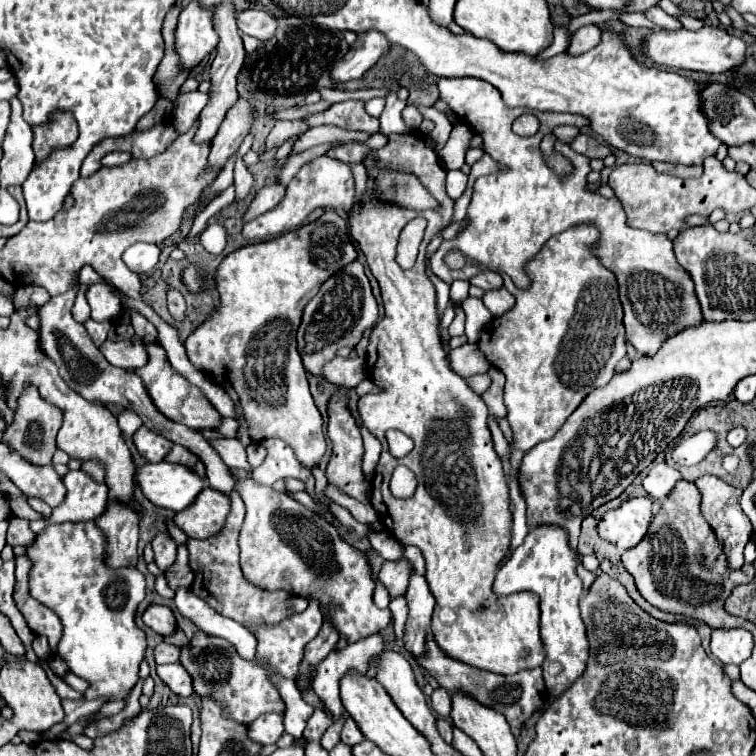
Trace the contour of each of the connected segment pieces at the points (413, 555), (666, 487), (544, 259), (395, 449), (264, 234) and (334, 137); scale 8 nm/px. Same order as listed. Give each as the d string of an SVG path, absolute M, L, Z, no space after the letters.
M402 544L402 547L404 556L409 559L414 572L419 575L423 575L423 573L425 573L425 561L423 561L421 551L412 545Z
M657 463L643 479L643 487L647 489L647 493L651 497L655 497L657 501L663 501L673 491L673 487L679 479L681 479L681 473L675 467L667 465L667 463Z
M591 223L569 227L567 231L551 237L541 253L529 263L527 271L533 285L527 291L517 289L509 275L503 277L503 287L515 295L515 305L505 315L493 319L487 331L481 331L479 347L487 361L501 369L507 377L505 405L507 421L513 429L513 449L529 451L537 443L551 439L563 421L579 407L579 403L597 387L609 383L615 373L615 365L625 357L625 327L623 307L619 301L617 277L605 269L599 257L593 253L599 241L599 231Z
M389 429L385 437L387 437L387 443L389 443L389 453L393 457L405 457L413 449L413 441L401 431Z
M323 155L323 157L311 159L309 163L305 163L299 169L299 173L291 179L291 183L287 185L285 199L271 211L245 223L243 235L249 241L265 241L265 239L271 239L271 237L277 237L277 235L297 229L303 223L303 219L317 207L347 213L353 209L353 205L355 205L355 179L351 173L351 165Z
M321 125L310 128L292 146L291 154L303 152L326 142L366 141L371 134L364 131L344 130L335 125Z

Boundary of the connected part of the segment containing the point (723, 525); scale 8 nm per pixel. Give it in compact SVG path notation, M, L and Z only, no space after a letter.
M709 475L697 479L695 485L703 495L701 511L703 511L705 519L713 527L717 539L725 543L725 553L727 553L727 559L729 559L729 567L733 567L733 569L741 567L743 565L743 547L747 545L747 541L751 539L751 533L753 533L753 529L749 525L749 519L745 517L745 513L741 511L741 505L739 505L739 497L741 497L743 491L725 483L719 477L709 477Z

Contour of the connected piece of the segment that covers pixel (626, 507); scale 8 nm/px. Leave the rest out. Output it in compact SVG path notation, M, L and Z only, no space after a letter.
M637 497L629 499L617 509L605 513L603 521L599 523L599 535L619 549L627 551L635 547L649 531L653 513L651 513L651 499Z

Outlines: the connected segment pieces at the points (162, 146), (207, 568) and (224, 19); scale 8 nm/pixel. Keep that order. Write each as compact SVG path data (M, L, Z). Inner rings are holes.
M163 121L157 127L151 127L147 131L131 131L123 137L107 137L97 143L97 147L85 157L81 167L81 177L87 177L95 173L101 167L101 157L105 157L111 151L127 151L131 157L139 159L151 159L157 153L163 153L175 139L177 131L171 121Z
M231 493L231 513L227 517L225 529L217 537L209 537L205 541L189 539L187 547L189 547L191 569L195 571L195 583L191 587L193 593L197 593L203 601L207 601L217 613L253 631L259 625L277 625L283 619L291 617L295 613L291 607L295 593L285 591L285 589L277 589L277 591L261 589L259 585L245 579L239 565L239 545L237 545L243 517L245 517L245 503L241 501L241 497L237 497L237 493Z
M223 1L221 5L217 5L217 33L221 35L221 41L217 45L217 57L211 63L211 85L213 85L209 89L211 101L207 103L207 107L199 115L199 129L195 133L197 143L209 143L215 137L221 121L225 119L225 113L239 99L239 95L237 95L237 75L239 75L239 71L243 67L243 61L245 61L245 49L243 49L241 33L239 33L237 23L235 23L235 9L233 9L231 1Z

